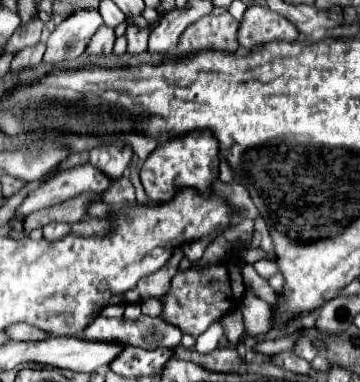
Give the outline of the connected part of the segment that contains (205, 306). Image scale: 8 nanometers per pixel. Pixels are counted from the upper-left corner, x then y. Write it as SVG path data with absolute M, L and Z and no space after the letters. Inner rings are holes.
M244 262L234 264L218 264L210 268L188 268L186 272L178 272L172 278L170 294L162 298L164 312L162 318L174 326L178 326L184 334L200 336L212 322L222 318L232 310L234 300L242 298L244 282L242 282L242 266Z

